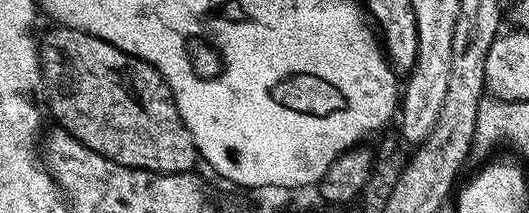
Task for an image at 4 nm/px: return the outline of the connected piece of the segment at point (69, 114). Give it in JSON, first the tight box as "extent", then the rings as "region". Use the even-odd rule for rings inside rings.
{"extent":[40,25,199,175],"region":[[[54,25],[51,28],[40,43],[42,78],[45,94],[50,94],[50,111],[61,130],[88,149],[125,167],[155,171],[157,175],[185,175],[193,172],[194,166],[199,166],[196,141],[192,141],[192,133],[188,133],[188,125],[184,125],[180,109],[176,109],[170,86],[153,63],[145,63],[143,59],[124,53],[116,45],[77,31],[75,27]]]}

